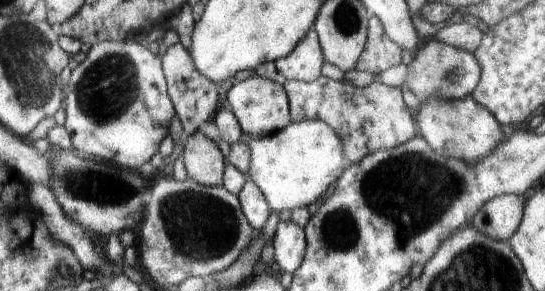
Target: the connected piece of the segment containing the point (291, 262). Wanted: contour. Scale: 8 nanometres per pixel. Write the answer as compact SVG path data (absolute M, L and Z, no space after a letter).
M280 220L272 241L274 250L273 264L277 274L294 273L301 266L307 248L304 228L297 226L293 220Z

